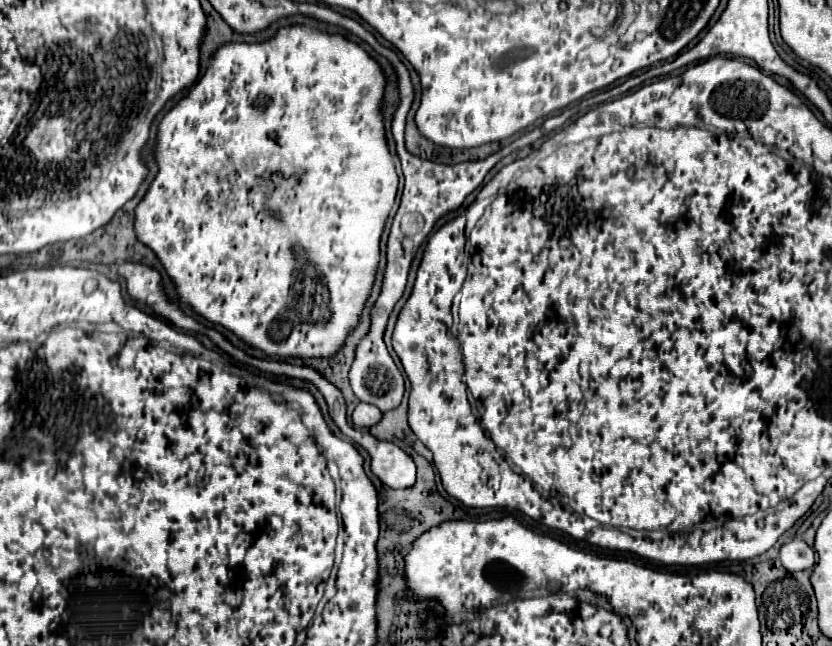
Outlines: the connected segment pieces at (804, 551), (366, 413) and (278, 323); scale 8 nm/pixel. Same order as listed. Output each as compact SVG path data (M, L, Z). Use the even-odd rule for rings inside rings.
M794 538L780 548L780 560L782 566L794 574L794 572L810 570L816 564L816 554L804 540Z
M360 402L360 404L354 408L354 412L352 412L352 422L354 422L354 426L358 426L358 428L370 428L370 426L374 426L380 418L382 418L382 412L376 410L376 406L372 406L372 404L362 404L362 402Z
M306 24L284 26L260 44L226 42L218 46L208 60L204 76L198 78L194 86L190 86L188 94L166 110L160 120L160 138L156 134L154 146L158 174L150 182L142 202L134 208L134 234L138 242L156 254L176 288L178 302L186 302L198 316L224 326L250 348L262 350L268 358L332 358L338 354L348 336L356 330L364 304L370 298L380 262L380 236L394 206L398 188L398 174L384 130L384 90L386 76L382 66L362 46L342 34L330 34ZM268 168L278 168L284 172L284 178L278 176L274 178L274 184L262 186L260 176ZM298 172L306 174L300 176L300 184L294 184L294 176Z

